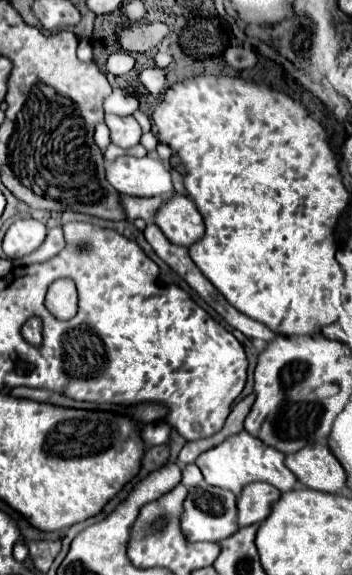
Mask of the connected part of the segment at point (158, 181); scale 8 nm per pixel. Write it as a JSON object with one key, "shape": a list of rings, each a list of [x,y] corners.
{"shape":[[[121,156],[107,166],[107,180],[121,194],[129,196],[175,194],[171,174],[157,158]]]}

